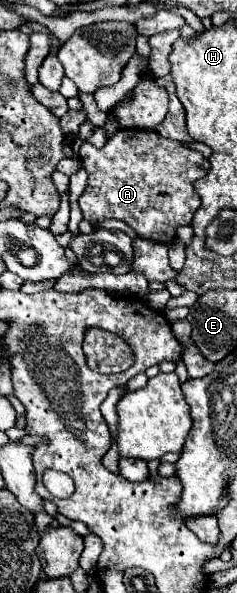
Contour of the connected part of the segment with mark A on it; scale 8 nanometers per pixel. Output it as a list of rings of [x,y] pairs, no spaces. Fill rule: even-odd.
[[[119,129],[113,137],[107,139],[103,149],[95,149],[89,143],[83,143],[79,151],[85,151],[85,167],[89,173],[89,183],[81,197],[77,199],[83,219],[93,227],[105,219],[119,219],[127,223],[139,237],[151,239],[157,243],[171,245],[179,225],[191,223],[193,213],[199,209],[199,195],[193,191],[193,181],[203,177],[209,171],[209,161],[187,145],[181,145],[173,139],[157,135],[157,131],[143,129]]]

